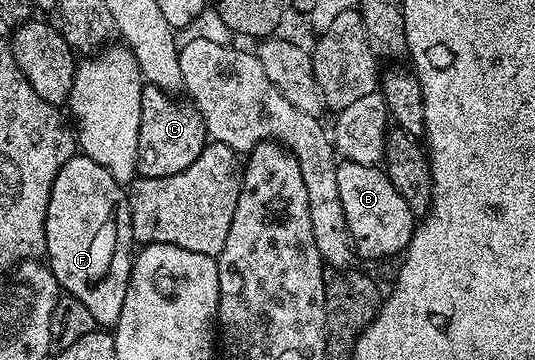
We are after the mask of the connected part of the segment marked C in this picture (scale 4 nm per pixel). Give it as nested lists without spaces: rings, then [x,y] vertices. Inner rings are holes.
[[[143,84],[140,99],[140,139],[136,143],[137,176],[167,177],[184,171],[208,144],[206,124],[193,104],[177,105],[171,94],[155,85]]]

